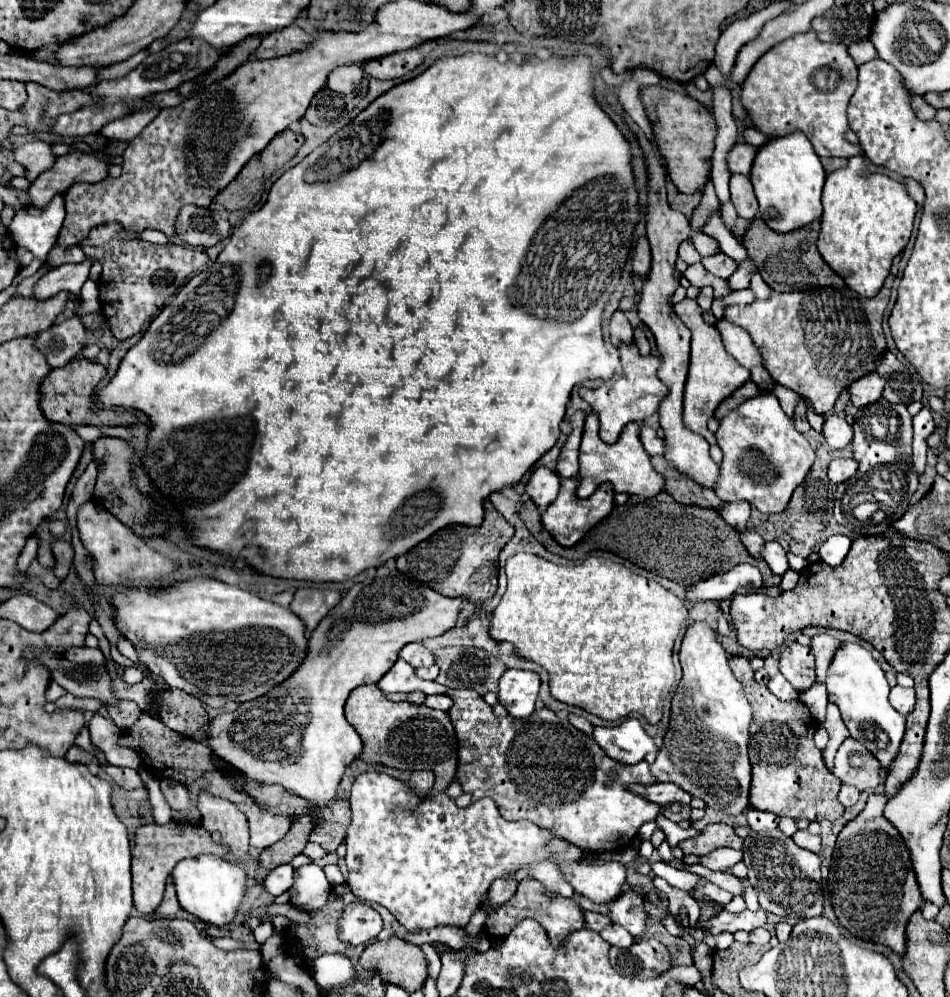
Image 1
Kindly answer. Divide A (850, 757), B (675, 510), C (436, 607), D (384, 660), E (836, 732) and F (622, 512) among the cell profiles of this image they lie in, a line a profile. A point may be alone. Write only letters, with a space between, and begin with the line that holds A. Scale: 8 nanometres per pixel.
A
B F
C D
E

